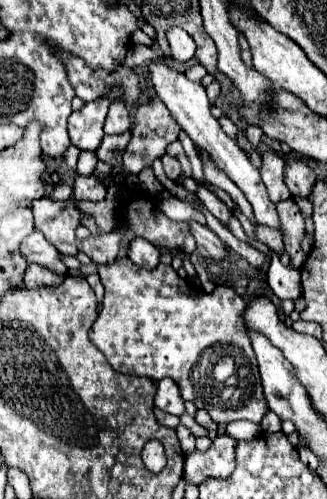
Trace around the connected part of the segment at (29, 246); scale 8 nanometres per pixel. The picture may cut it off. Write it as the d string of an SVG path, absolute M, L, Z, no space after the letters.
M34 231L22 243L20 251L28 263L38 263L58 275L66 275L66 271L68 271L68 267L60 259L60 251L56 251L56 247L52 247L52 243L48 243L44 239L44 235L40 235L40 231Z

